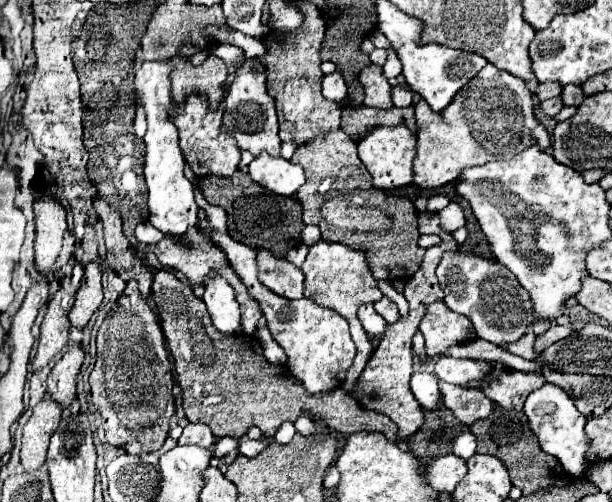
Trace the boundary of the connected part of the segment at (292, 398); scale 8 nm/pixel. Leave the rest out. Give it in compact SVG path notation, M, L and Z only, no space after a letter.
M158 270L152 282L152 300L160 312L162 332L168 340L168 350L174 356L176 380L182 386L184 412L190 422L204 422L212 428L216 438L232 436L240 438L248 426L254 424L266 436L274 436L284 420L294 422L302 410L308 410L312 418L322 416L330 428L340 434L354 432L382 432L388 440L400 448L408 446L408 440L398 436L396 424L382 412L370 412L362 408L358 400L336 388L322 396L308 396L302 384L290 376L286 366L272 366L264 354L258 338L248 334L222 336L210 322L206 304L194 296L190 284L180 282L174 272Z

